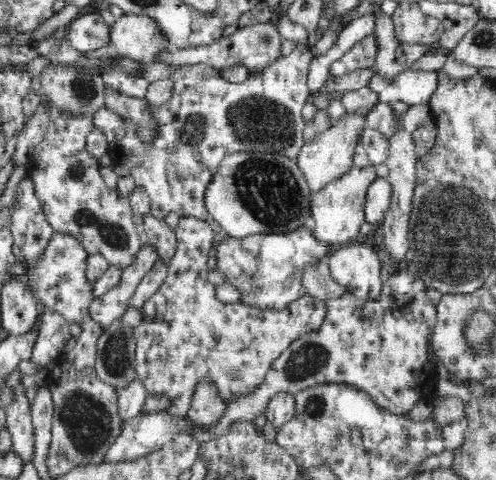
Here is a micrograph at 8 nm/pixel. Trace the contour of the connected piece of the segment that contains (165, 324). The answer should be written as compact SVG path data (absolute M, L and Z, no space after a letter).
M180 217L179 223L175 229L175 236L178 239L177 254L175 258L169 263L167 270L167 277L163 280L163 283L157 288L157 291L141 307L141 323L138 327L131 328L132 339L136 343L136 379L141 382L141 385L148 391L148 395L164 395L170 401L170 407L166 409L166 413L171 418L183 419L188 417L189 407L191 407L191 401L193 401L195 391L198 389L199 383L209 382L212 383L220 395L220 398L228 403L231 403L233 399L239 399L245 397L245 395L254 394L259 386L265 381L267 371L274 365L274 361L287 350L287 347L291 345L292 341L295 341L301 334L306 334L308 331L316 331L321 327L326 316L325 301L321 301L310 295L303 294L297 299L290 301L283 309L259 307L254 304L247 304L245 302L225 302L218 296L218 288L213 285L213 282L209 281L209 253L213 246L213 237L215 233L211 228L211 224L207 224L205 221L201 221L196 217Z

